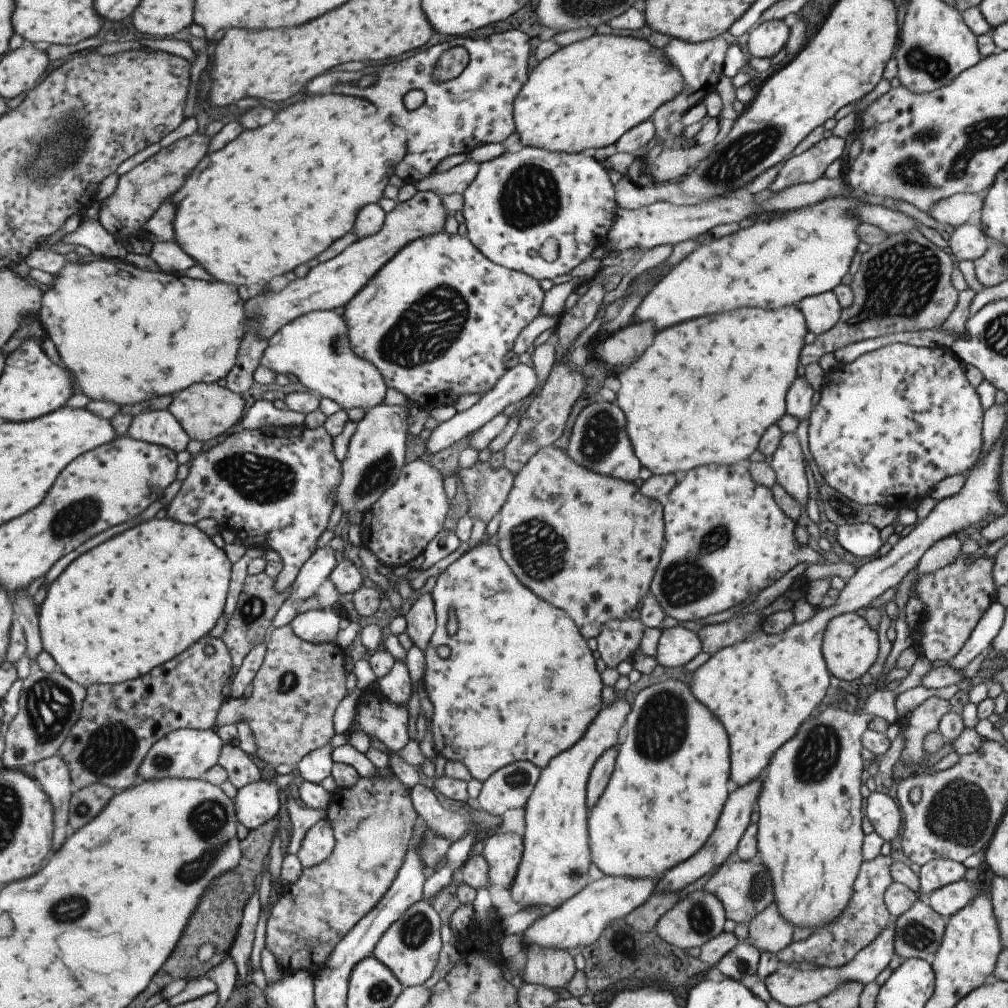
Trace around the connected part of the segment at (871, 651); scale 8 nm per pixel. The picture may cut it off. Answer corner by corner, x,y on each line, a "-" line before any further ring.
854,611
835,616
827,623
821,641
821,654
828,673
835,676
835,678
850,681
863,676
877,658
877,653
877,632
867,624
863,617
857,615

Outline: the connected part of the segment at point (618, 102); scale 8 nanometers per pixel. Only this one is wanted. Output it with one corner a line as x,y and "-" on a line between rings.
593,34
559,48
527,73
525,84
512,102
512,122
519,142
525,147
564,153
602,149
613,145
630,128
649,119
657,108
673,100
682,88
680,72
669,62
661,48
631,36

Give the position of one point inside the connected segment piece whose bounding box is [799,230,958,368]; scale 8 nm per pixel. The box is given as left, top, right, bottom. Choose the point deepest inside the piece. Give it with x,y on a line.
903,284

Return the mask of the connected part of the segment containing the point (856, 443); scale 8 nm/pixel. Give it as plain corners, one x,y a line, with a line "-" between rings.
903,343
885,345
861,354
850,363
842,363
839,367
825,374
819,392
819,401
812,406
808,416
807,443
809,453
825,484
829,488
833,488
835,492
839,492
841,496
859,504
859,506
877,504
891,507
894,510
896,508
909,508
919,499
928,496
939,480
943,480
947,476
953,476
953,474
966,474
979,459
982,440
981,424
984,411
981,404
979,404
975,388
969,384
965,377
963,365
960,360
957,360
949,347
939,345
934,348
915,347

